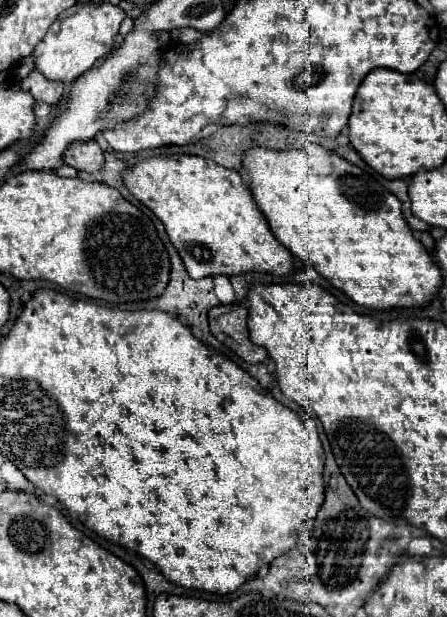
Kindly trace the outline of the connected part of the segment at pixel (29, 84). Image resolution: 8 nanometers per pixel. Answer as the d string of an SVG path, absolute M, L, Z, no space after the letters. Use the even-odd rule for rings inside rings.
M33 70L21 84L23 84L23 90L31 92L37 102L47 102L47 104L57 104L65 92L63 82L51 82L43 78L39 70Z

